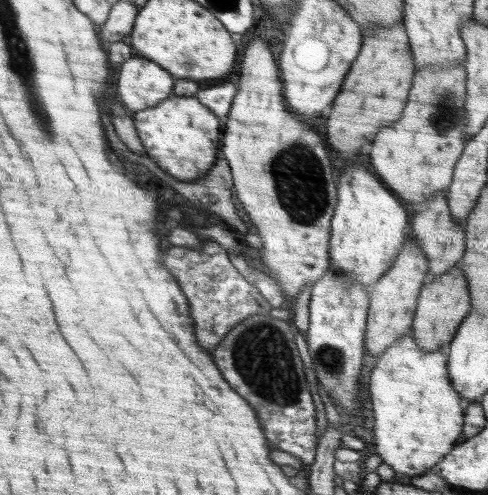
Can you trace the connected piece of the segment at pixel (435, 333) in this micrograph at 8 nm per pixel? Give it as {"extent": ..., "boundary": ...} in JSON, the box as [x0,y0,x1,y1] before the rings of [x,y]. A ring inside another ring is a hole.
{"extent":[412,264,470,352],"boundary":[[[459,264],[454,265],[439,279],[424,284],[418,297],[412,323],[412,336],[417,347],[420,347],[422,352],[436,351],[436,349],[442,348],[446,350],[453,341],[461,322],[470,313],[470,301],[468,283]]]}

